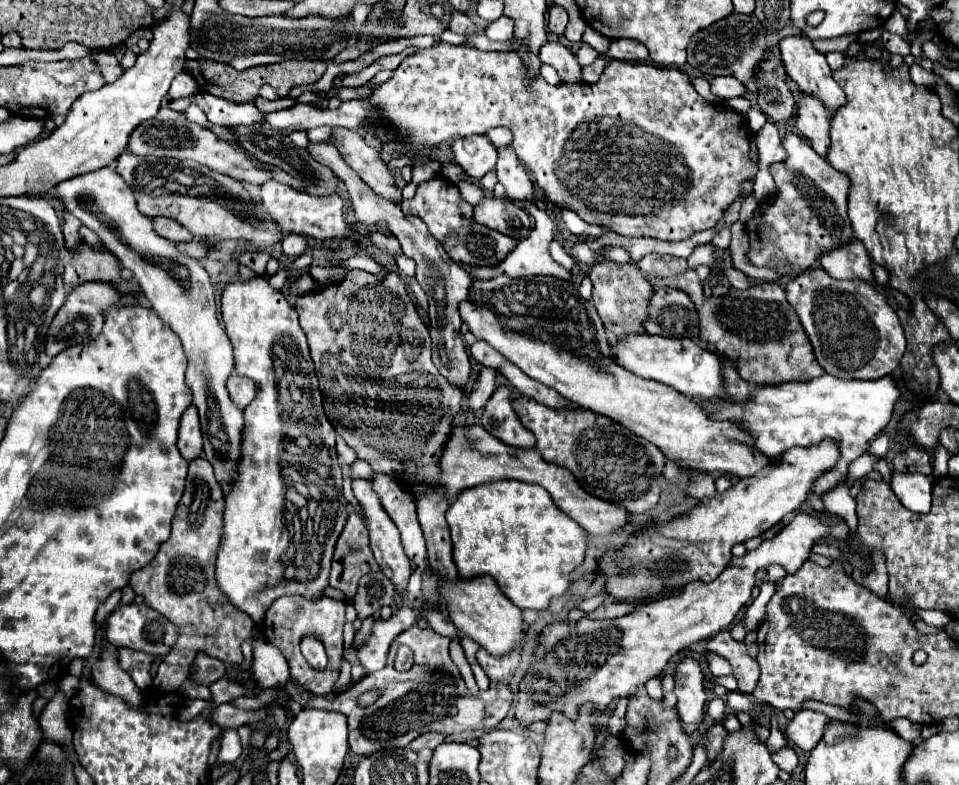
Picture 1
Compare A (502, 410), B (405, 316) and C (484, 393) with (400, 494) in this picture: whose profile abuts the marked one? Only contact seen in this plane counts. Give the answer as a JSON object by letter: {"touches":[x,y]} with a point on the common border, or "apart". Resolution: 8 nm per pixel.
{"A":"apart","B":{"touches":[392,478]},"C":"apart"}

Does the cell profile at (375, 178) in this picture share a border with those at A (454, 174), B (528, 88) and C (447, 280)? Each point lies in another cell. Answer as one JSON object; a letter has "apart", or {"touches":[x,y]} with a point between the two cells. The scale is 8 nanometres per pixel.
{"A":"apart","B":{"touches":[350,129]},"C":{"touches":[359,176]}}

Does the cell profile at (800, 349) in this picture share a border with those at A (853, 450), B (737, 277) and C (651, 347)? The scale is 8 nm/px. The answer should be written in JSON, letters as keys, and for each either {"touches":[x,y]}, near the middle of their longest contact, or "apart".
{"A":{"touches":[788,380]},"B":{"touches":[741,289]},"C":{"touches":[700,342]}}

